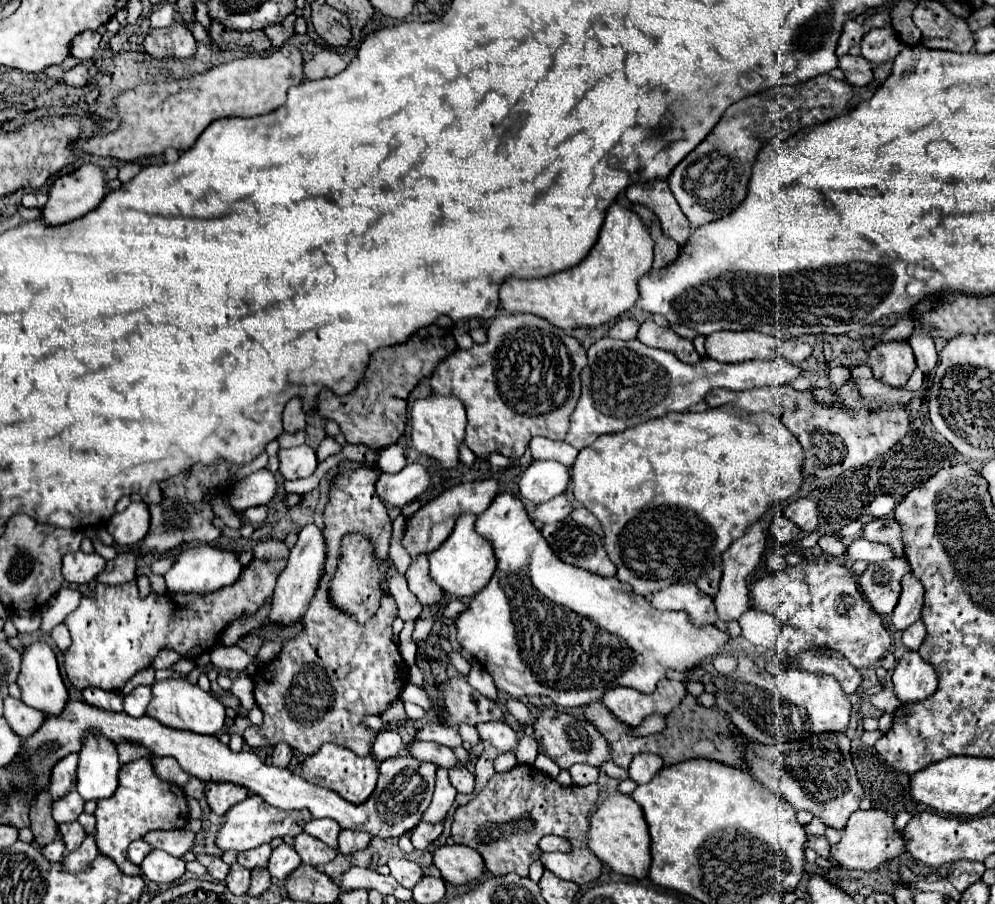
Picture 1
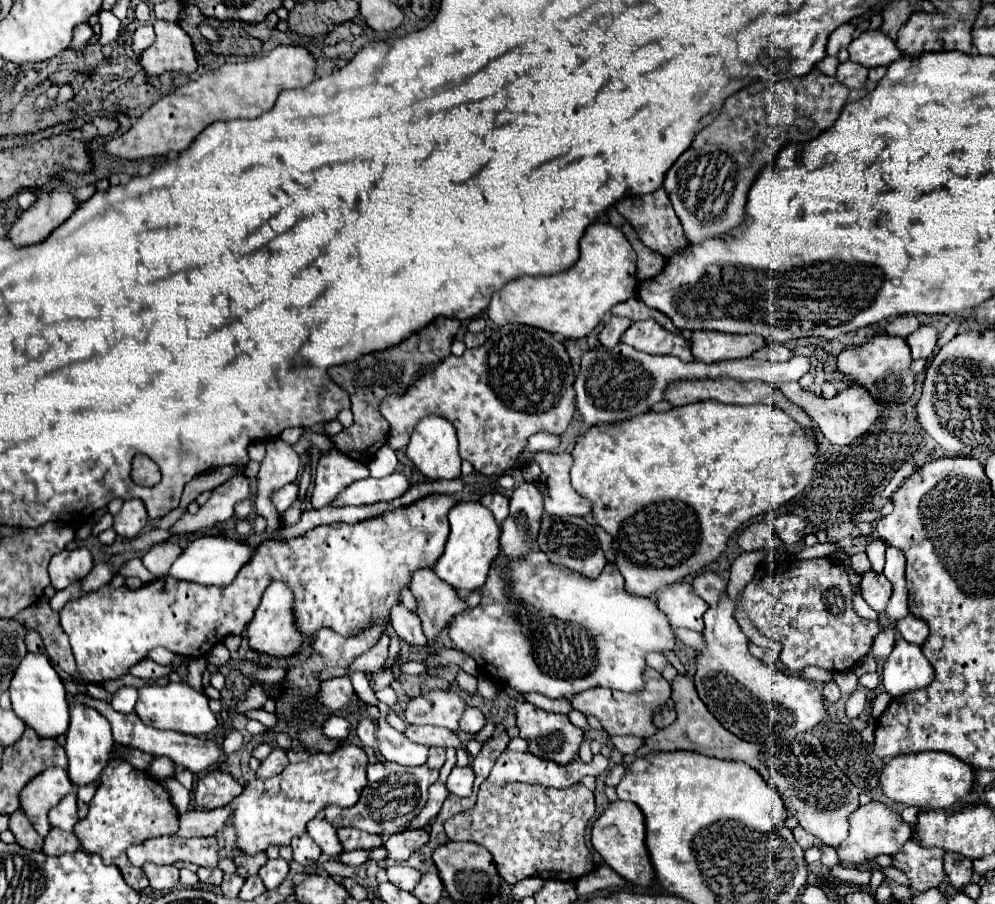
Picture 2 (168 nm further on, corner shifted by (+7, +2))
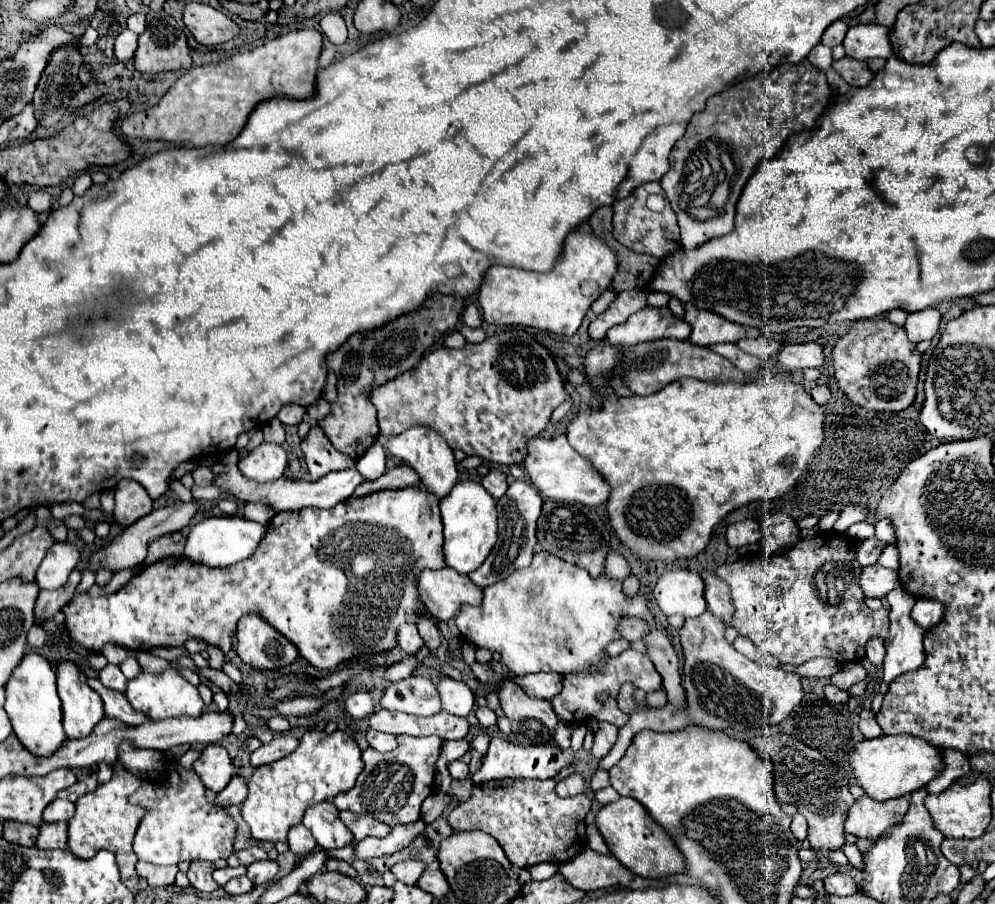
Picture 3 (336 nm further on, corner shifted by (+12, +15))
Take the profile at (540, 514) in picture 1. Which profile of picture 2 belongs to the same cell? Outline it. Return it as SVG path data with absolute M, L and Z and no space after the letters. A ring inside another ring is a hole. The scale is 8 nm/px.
M538 452L532 456L534 462L540 462L541 474L536 481L543 495L544 510L550 516L586 516L592 510L592 502L580 496L570 484L570 466L572 456L568 452Z

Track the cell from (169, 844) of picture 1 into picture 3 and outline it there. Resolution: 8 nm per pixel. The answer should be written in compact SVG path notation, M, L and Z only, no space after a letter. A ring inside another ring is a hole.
M235 775L231 779L231 783L215 797L213 805L219 807L219 809L227 809L231 805L239 805L245 801L245 795L247 795L247 785L245 785L245 779L241 775Z

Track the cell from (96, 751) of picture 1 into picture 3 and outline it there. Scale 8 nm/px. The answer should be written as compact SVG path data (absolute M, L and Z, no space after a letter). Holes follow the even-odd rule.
M73 661L57 665L57 691L63 703L63 729L67 739L83 739L105 719L101 697L87 685L85 675Z

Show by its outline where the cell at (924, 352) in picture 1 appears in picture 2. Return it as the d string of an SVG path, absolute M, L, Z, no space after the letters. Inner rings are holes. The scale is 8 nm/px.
M918 326L916 332L906 338L914 360L928 358L936 348L936 340L938 340L938 330L934 326Z

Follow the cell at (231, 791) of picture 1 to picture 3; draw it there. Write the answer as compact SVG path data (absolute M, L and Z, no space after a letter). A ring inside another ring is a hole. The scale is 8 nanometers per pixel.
M215 743L207 745L201 751L201 757L193 763L193 769L201 777L203 785L213 793L223 791L231 781L231 777L235 775L235 767L231 763L229 753L225 751L223 745Z

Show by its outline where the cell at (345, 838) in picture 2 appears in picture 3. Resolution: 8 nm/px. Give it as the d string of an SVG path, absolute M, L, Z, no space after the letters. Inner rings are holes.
M341 811L339 819L351 829L355 841L361 841L361 839L365 839L369 835L373 835L373 837L385 837L389 833L389 829L391 829L389 825L385 825L381 821L375 821L373 817L355 815L351 811Z

